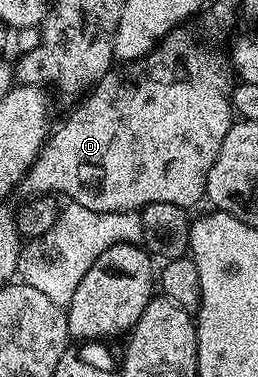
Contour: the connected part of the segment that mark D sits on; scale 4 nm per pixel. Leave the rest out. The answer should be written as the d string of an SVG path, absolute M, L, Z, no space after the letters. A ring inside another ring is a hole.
M174 32L154 48L149 54L137 58L132 64L121 64L108 70L105 75L80 99L77 110L73 110L65 118L61 127L54 129L45 139L45 145L37 153L37 159L31 164L23 179L24 189L33 191L37 196L62 196L75 204L83 204L83 208L91 208L91 212L137 212L142 207L162 201L186 208L193 208L197 201L205 198L207 176L211 172L211 164L215 164L215 156L219 156L219 148L227 132L235 121L235 111L230 98L231 66L221 54L208 54L200 50L189 38L184 38L181 32Z

